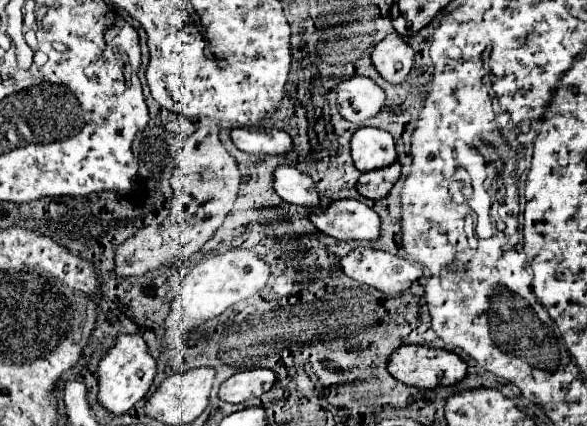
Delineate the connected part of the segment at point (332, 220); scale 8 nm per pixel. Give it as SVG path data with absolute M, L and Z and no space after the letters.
M338 199L324 211L312 211L310 219L320 233L334 239L372 241L380 235L380 217L356 199Z

